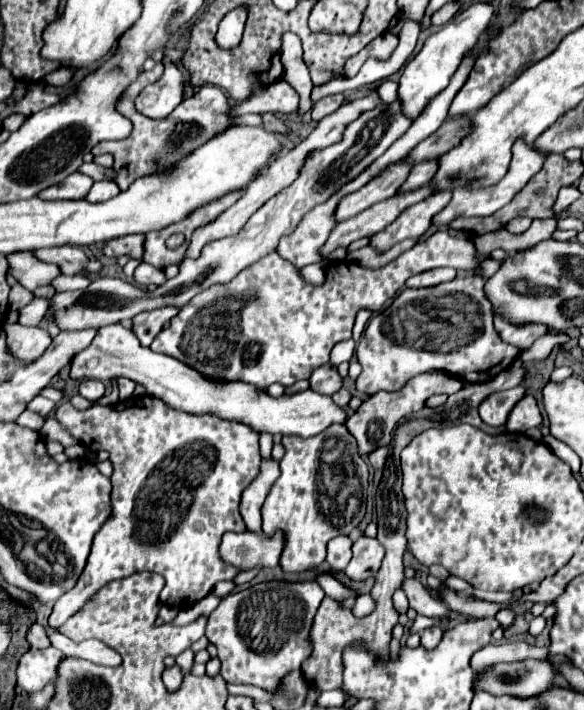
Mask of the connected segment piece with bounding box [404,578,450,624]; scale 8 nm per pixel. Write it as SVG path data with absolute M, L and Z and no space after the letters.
M416 578L404 580L404 592L408 596L410 608L416 610L416 614L436 618L442 624L448 624L448 620L450 620L448 606L444 606L440 600L436 600Z

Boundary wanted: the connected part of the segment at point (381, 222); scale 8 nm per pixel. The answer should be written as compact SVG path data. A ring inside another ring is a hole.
M422 186L420 190L412 190L412 194L394 194L392 198L388 198L386 202L378 202L376 206L370 206L368 210L356 214L354 218L348 218L344 222L340 222L328 242L322 246L322 254L328 256L332 250L340 248L340 246L348 246L350 242L364 238L364 236L372 236L380 230L384 230L384 226L392 224L400 212L404 212L408 206L422 202L424 198L428 198L428 186Z

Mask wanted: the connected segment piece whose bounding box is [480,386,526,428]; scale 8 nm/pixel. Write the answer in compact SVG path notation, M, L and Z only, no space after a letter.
M518 386L518 388L506 390L506 392L498 392L498 394L492 394L490 398L486 398L480 404L482 422L488 424L488 426L494 426L494 428L506 424L506 418L510 414L510 410L524 396L524 392L526 392L524 386Z

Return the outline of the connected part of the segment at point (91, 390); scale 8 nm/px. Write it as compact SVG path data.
M84 380L84 382L80 382L80 394L86 400L94 402L104 396L104 384L100 380Z

